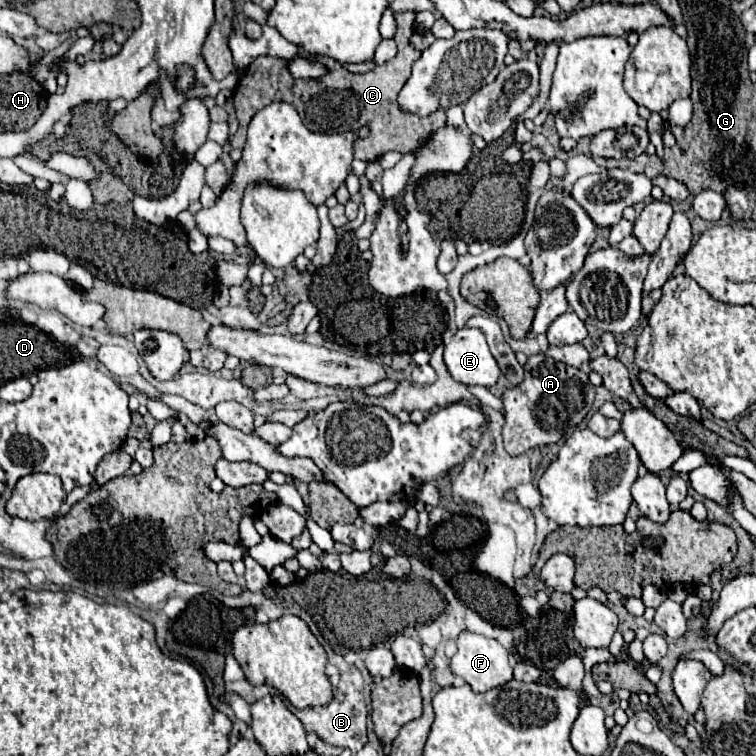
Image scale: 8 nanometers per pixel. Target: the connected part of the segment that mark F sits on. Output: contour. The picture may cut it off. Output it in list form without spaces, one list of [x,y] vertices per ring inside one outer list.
[[[464,631],[458,635],[456,645],[458,645],[458,651],[450,659],[450,669],[454,675],[462,677],[476,693],[490,691],[490,689],[500,687],[512,679],[512,667],[508,663],[508,651],[496,639],[488,639],[488,637]]]

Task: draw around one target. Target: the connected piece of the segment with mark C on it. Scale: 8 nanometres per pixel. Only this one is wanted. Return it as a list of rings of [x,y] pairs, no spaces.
[[[412,11],[406,13],[396,13],[398,21],[398,31],[394,35],[398,43],[398,55],[384,63],[378,65],[376,69],[364,73],[364,75],[354,75],[346,71],[340,63],[328,57],[316,57],[322,65],[328,67],[328,75],[320,79],[292,79],[292,75],[286,69],[286,59],[278,57],[256,57],[250,67],[240,75],[240,81],[234,89],[232,101],[234,101],[234,111],[238,119],[238,131],[230,139],[232,149],[242,149],[246,143],[246,127],[252,119],[254,113],[264,109],[268,103],[274,101],[286,101],[296,107],[298,115],[302,117],[304,125],[314,131],[314,133],[344,133],[352,129],[360,129],[364,125],[370,125],[370,135],[366,139],[358,139],[354,143],[354,157],[362,161],[376,161],[380,155],[388,151],[398,151],[402,155],[414,153],[432,133],[434,129],[440,129],[446,123],[446,111],[440,109],[430,117],[420,119],[418,115],[410,115],[398,109],[398,93],[404,87],[406,79],[410,77],[412,63],[420,57],[420,51],[416,51],[410,45],[410,35],[412,35],[412,23],[414,23]]]

